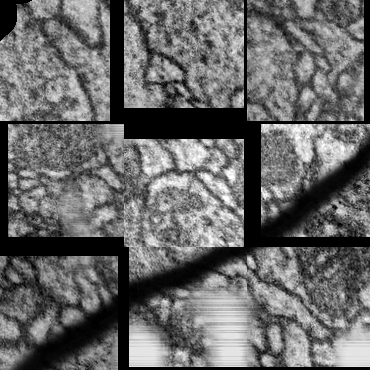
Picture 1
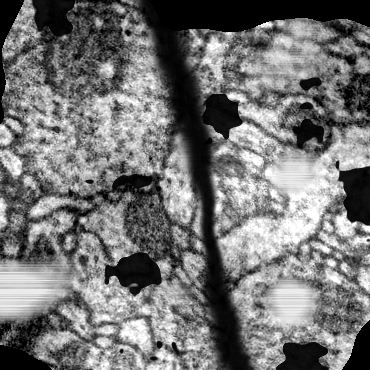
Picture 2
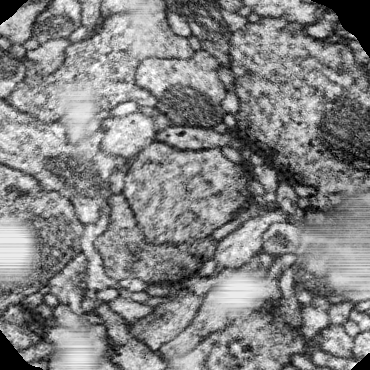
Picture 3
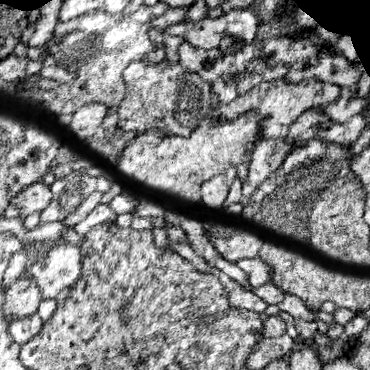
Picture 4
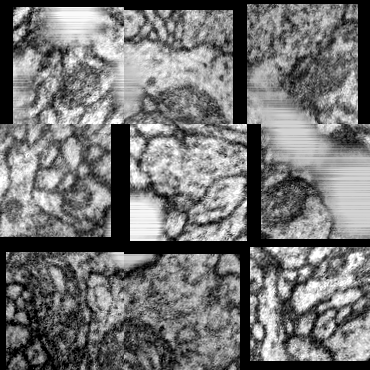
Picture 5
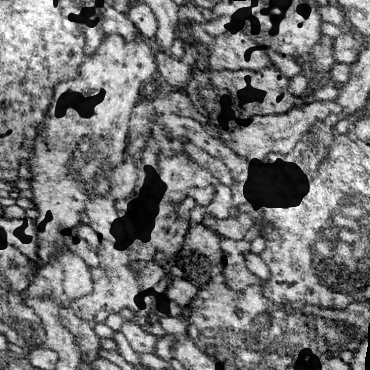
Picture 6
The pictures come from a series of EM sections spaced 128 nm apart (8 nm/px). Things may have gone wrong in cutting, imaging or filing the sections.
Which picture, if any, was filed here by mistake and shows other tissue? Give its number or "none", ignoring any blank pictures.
none

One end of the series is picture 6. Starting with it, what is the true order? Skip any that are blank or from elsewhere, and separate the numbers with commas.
6, 5, 2, 3, 1, 4

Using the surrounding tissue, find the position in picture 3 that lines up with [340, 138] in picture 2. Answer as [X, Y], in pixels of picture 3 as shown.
[157, 362]

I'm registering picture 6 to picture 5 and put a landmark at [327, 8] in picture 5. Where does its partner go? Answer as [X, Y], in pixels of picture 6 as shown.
[16, 0]

